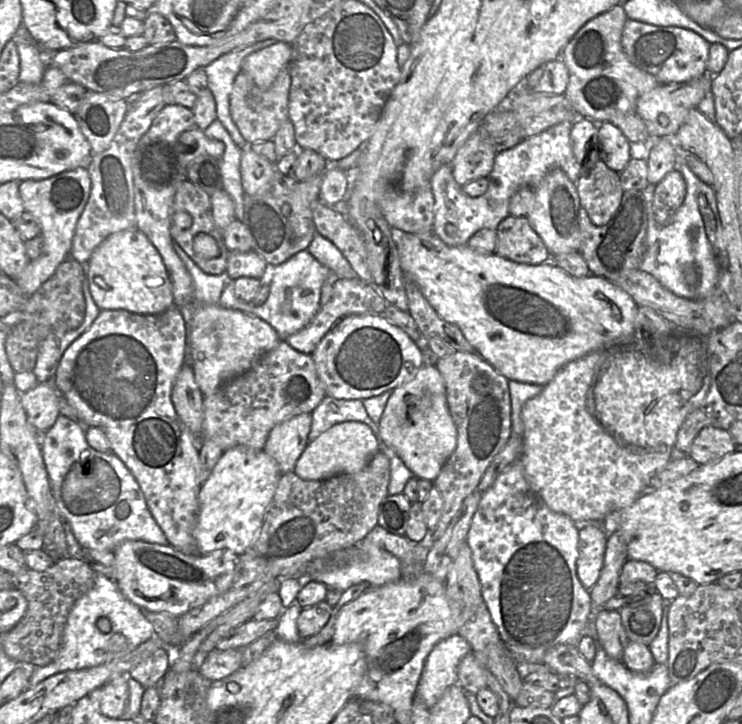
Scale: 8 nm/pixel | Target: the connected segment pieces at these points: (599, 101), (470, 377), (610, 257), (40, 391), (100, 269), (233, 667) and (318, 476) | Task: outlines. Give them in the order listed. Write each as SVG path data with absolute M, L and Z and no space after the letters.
M617 4L590 19L567 43L560 56L569 72L564 95L580 118L588 118L595 123L614 124L634 146L634 153L643 154L646 158L652 139L637 114L636 102L642 94L660 84L653 75L633 65L624 52L621 38L627 19L622 4Z
M455 351L439 358L436 367L445 381L449 411L457 427L457 443L433 481L443 499L433 542L442 536L464 499L478 488L487 467L511 435L511 399L506 377L476 352Z
M641 190L624 191L617 211L604 226L594 225L586 210L580 207L579 226L581 244L578 252L587 263L590 274L615 283L629 271L639 270L648 229L647 204Z
M53 380L38 383L32 390L21 393L21 403L28 421L38 433L50 429L60 415L59 395Z
M136 226L108 236L92 253L86 275L90 293L101 310L160 314L174 305L172 283L161 255Z
M240 648L214 649L207 653L198 671L210 681L217 681L235 672L242 666Z
M345 421L333 425L309 442L293 472L304 480L326 480L339 474L356 473L362 470L378 451L377 438L369 426L362 422Z

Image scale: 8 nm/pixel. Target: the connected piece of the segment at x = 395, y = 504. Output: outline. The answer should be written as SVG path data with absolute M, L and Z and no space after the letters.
M403 494L388 495L379 507L378 525L396 535L405 535L412 503Z

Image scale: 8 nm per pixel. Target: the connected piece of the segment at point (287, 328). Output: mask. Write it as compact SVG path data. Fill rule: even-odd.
M307 249L269 269L270 274L267 281L269 282L270 293L264 304L254 305L239 300L235 295L235 280L230 280L226 285L219 304L224 308L239 310L261 318L276 330L280 340L286 340L289 336L307 326L316 315L321 307L322 286L326 279L334 273L314 258Z

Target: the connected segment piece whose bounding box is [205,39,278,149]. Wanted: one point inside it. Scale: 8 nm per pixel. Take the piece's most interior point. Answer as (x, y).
(221, 73)

